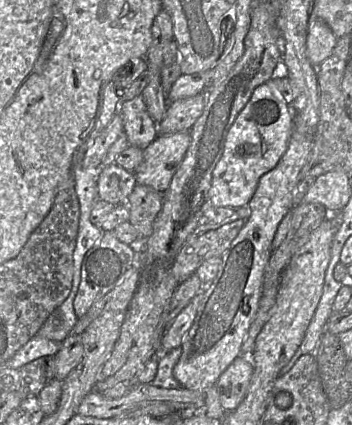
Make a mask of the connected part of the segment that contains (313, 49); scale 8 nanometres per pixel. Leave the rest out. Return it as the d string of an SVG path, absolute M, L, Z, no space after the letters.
M313 18L310 21L306 38L306 55L315 68L331 55L336 42L335 34L323 20Z

